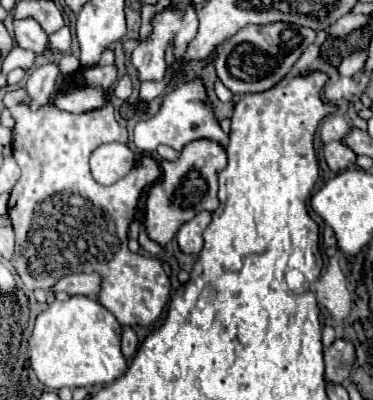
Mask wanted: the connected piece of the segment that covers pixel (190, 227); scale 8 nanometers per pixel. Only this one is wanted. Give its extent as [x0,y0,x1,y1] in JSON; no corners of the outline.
[177,211,211,253]

